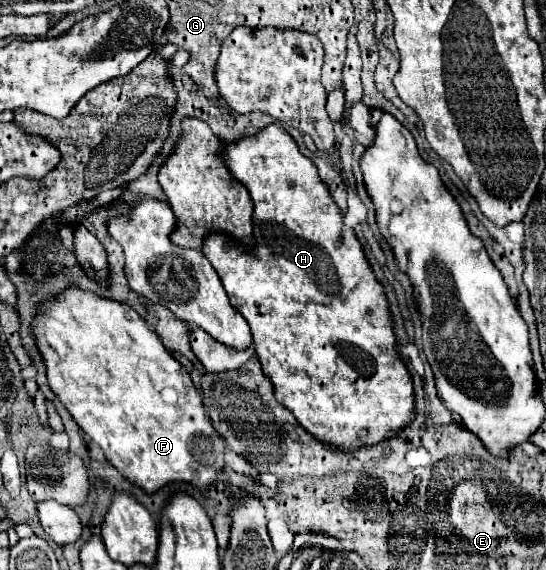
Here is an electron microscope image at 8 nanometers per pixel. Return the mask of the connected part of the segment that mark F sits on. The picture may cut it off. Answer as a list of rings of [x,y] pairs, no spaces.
[[[72,285],[36,307],[32,337],[44,359],[50,389],[126,479],[148,493],[170,481],[188,481],[202,489],[216,481],[216,473],[224,467],[224,441],[206,419],[202,399],[186,369],[164,349],[152,325],[132,307]]]

